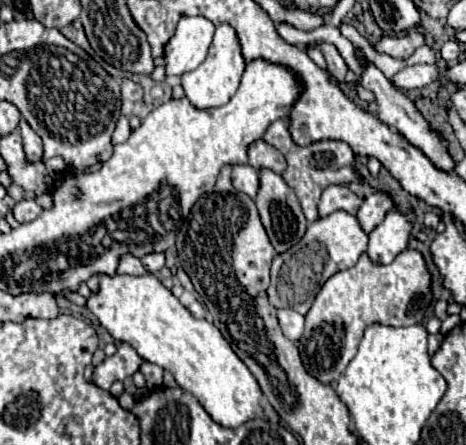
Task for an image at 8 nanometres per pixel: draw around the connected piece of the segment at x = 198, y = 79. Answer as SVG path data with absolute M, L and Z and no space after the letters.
M221 23L215 29L215 37L213 37L213 43L209 47L209 53L207 53L205 61L197 69L185 73L181 77L181 85L185 89L187 99L197 109L219 107L219 105L225 105L231 99L231 95L237 91L243 71L245 71L245 59L241 55L241 45L239 45L237 33L233 31L233 27L229 23Z

